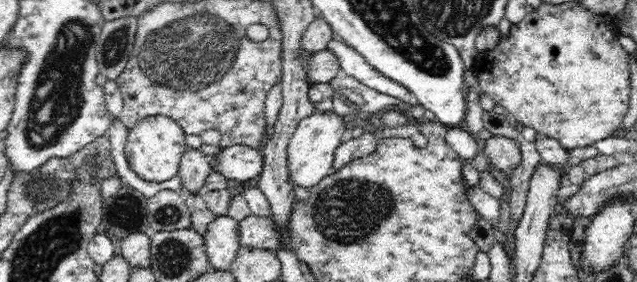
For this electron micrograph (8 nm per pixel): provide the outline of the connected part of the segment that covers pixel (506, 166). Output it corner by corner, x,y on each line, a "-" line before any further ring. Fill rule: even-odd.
493,136
482,142
481,150
482,155
488,158
489,164
504,172
508,177
521,164
522,155
519,145
511,138

